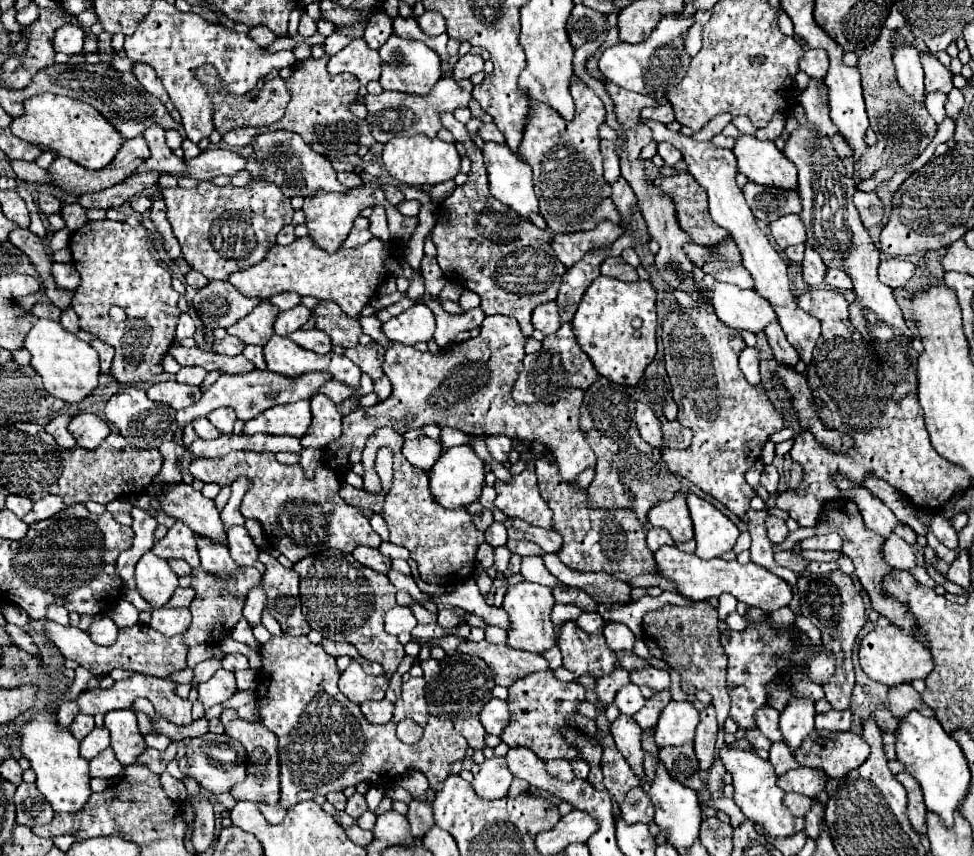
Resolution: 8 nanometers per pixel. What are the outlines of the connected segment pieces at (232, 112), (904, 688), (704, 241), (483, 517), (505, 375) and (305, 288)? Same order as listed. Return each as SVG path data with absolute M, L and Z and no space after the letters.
M210 63L200 65L196 69L196 79L204 85L206 93L209 92L212 95L214 125L216 125L216 131L220 135L224 135L228 129L236 129L238 125L268 127L268 125L272 125L274 121L278 121L284 115L284 109L286 109L286 105L290 101L290 93L286 89L286 81L282 77L278 77L278 75L274 79L268 79L262 89L252 89L246 95L240 95L240 97L230 97L230 95L226 96L222 94L224 87L220 85L218 73Z
M910 683L890 687L890 691L888 691L888 709L896 719L904 717L912 709L920 711L924 717L934 717L932 709L928 709L928 705L922 701L920 693Z
M680 173L676 177L658 175L654 185L674 199L678 223L694 239L694 243L710 247L728 237L728 233L712 221L706 189L700 187L690 173Z
M478 501L472 503L472 505L468 505L466 511L470 513L470 517L472 517L472 521L474 521L474 525L476 525L478 531L486 531L492 525L492 511L484 509Z
M490 315L482 321L480 335L462 343L452 343L448 347L442 347L438 353L430 351L416 351L414 347L398 345L394 343L392 349L386 351L384 359L384 373L392 381L392 393L388 399L380 401L374 407L364 407L362 411L356 409L342 421L342 435L328 443L324 447L324 459L322 465L338 473L338 479L342 481L346 471L352 469L354 463L360 463L362 449L366 439L378 429L378 427L392 427L398 429L400 435L404 435L408 429L422 429L424 425L438 425L438 427L452 427L460 429L466 435L474 437L490 437L490 435L508 435L510 439L522 439L522 441L540 441L544 447L548 447L554 453L554 459L558 461L560 475L566 481L574 481L584 469L592 467L596 463L592 447L586 443L586 435L580 429L580 407L584 401L584 391L576 389L570 393L570 397L558 401L558 403L514 403L512 399L512 387L516 383L518 373L522 371L522 359L524 359L524 345L526 337L522 335L518 323L512 317L504 315Z
M302 237L296 239L290 247L274 245L260 263L252 265L250 269L232 273L228 277L228 283L232 283L242 295L258 297L262 301L284 291L294 291L302 297L312 295L320 301L328 299L338 303L346 315L358 317L362 307L368 305L368 301L376 295L378 287L388 277L388 271L382 263L382 253L390 251L392 249L386 249L380 239L372 239L366 245L340 249L334 255L330 255L312 245L312 239Z

